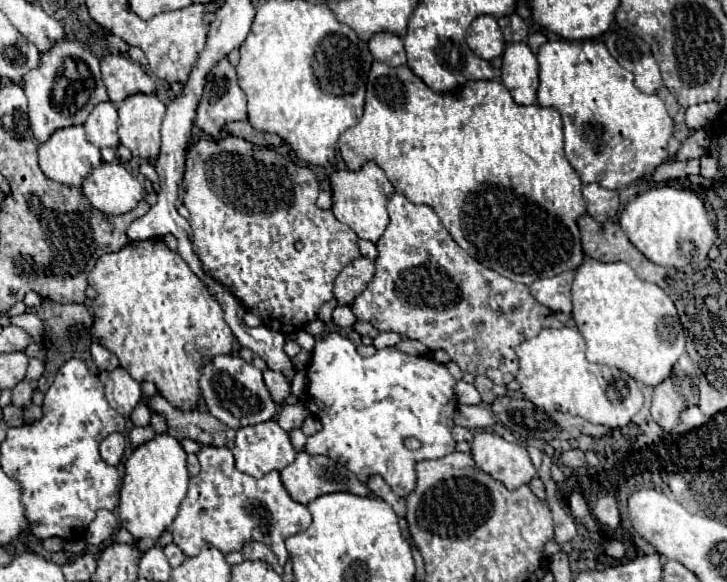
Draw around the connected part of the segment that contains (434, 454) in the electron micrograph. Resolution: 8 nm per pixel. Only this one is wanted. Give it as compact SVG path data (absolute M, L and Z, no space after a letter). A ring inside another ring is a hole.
M338 331L324 333L324 335L316 337L316 345L314 345L314 351L312 351L312 361L310 361L310 367L308 367L308 401L306 401L310 413L320 419L322 429L306 439L304 451L310 453L310 455L324 455L324 457L328 457L328 459L332 459L332 461L344 465L346 469L350 469L352 473L356 473L356 477L358 477L362 483L366 483L366 481L368 481L370 477L374 477L374 475L380 475L380 477L392 487L392 491L394 491L396 495L406 497L406 495L414 489L414 485L416 485L414 465L416 465L418 461L424 461L424 459L440 459L440 457L452 453L454 447L456 447L456 441L454 441L454 437L452 437L454 411L456 411L456 405L458 405L458 401L456 401L456 397L454 397L454 385L456 385L456 381L454 381L454 377L448 373L448 369L446 369L442 363L436 363L436 361L432 361L432 359L428 359L428 357L412 357L412 355L400 353L396 347L386 347L386 349L376 351L372 357L362 357L362 355L358 355L354 343L352 343L348 337L340 335ZM412 435L416 435L416 439L422 443L420 451L408 451L408 449L404 447L404 443L402 443L404 437L412 437Z

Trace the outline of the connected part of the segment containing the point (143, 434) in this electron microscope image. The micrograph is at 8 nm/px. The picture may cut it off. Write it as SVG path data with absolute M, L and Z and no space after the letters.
M146 425L146 427L134 427L130 431L130 443L132 443L132 447L138 447L138 445L150 441L154 435L156 435L156 431L150 425Z

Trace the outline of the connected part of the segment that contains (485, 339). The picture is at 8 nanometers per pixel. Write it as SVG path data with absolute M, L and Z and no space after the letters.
M392 193L386 209L390 223L376 243L378 257L374 259L374 279L352 303L356 319L372 323L378 331L396 331L408 339L422 341L432 351L444 349L462 371L486 375L498 385L508 385L518 375L518 357L514 349L522 341L538 335L544 327L560 327L562 323L550 309L534 301L526 285L514 283L470 257L452 239L432 207L410 203L402 193Z

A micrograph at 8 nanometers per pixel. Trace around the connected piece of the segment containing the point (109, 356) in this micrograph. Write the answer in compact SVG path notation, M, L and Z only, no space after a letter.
M98 341L92 343L90 351L92 351L92 359L94 359L94 363L98 365L98 369L110 371L110 369L114 369L114 367L120 365L120 363L118 363L118 357L116 357L114 353L110 353L106 347L102 347Z

